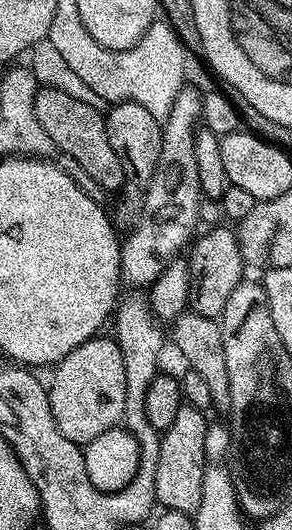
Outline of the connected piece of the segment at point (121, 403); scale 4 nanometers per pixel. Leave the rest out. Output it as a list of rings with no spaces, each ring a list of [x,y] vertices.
[[[97,335],[82,343],[55,366],[52,385],[47,386],[50,411],[58,431],[81,447],[98,439],[102,431],[117,428],[124,408],[130,405],[126,391],[126,367],[122,367],[122,351],[111,336]]]

